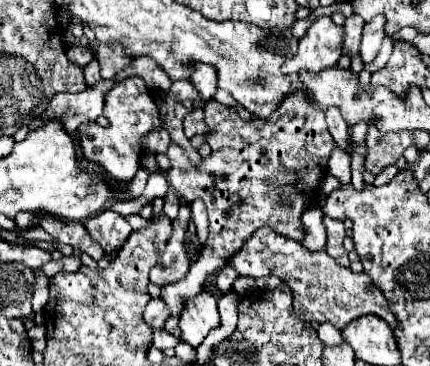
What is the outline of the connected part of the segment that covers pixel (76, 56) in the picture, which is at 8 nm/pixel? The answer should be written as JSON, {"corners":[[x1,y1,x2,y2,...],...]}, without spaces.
{"corners":[[70,46,66,50,66,54,68,54,70,62,74,62,74,64,78,64,82,68,94,58,94,50,92,48,84,48,84,46]]}

